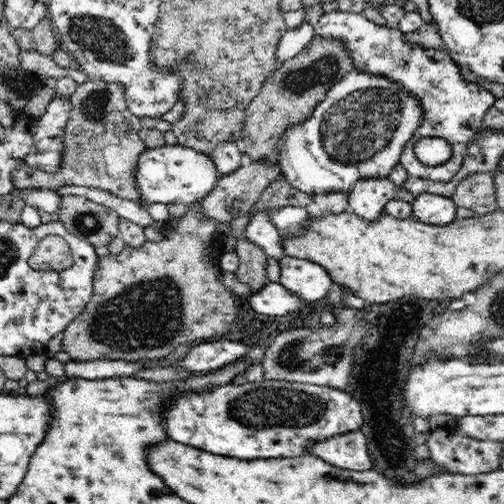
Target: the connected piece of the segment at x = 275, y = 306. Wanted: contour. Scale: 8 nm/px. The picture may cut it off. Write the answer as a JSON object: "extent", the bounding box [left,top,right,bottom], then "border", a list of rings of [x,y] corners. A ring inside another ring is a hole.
{"extent":[248,283,301,316],"border":[[[269,283],[256,294],[249,295],[248,304],[256,314],[263,316],[286,316],[301,307],[298,295],[290,293],[279,283]]]}

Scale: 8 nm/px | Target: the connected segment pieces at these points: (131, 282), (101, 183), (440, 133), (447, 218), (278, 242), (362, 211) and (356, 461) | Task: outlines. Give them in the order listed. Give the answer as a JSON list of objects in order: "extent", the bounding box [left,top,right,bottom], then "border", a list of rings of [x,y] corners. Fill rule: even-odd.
[{"extent":[62,202,239,361],"border":[[[200,202],[192,203],[188,208],[180,220],[169,221],[170,230],[160,242],[147,240],[138,248],[125,244],[119,254],[99,257],[94,294],[78,318],[63,332],[62,350],[71,356],[72,361],[158,359],[174,352],[180,344],[191,345],[208,337],[222,336],[234,328],[234,322],[239,321],[239,301],[223,284],[218,272],[219,258],[224,253],[219,223],[203,216]]]},{"extent":[12,78,148,207],"border":[[[88,78],[87,81],[77,86],[76,92],[70,98],[70,104],[72,108],[63,136],[65,146],[63,166],[60,166],[60,170],[53,174],[37,168],[30,168],[22,162],[20,168],[12,174],[12,184],[15,189],[57,191],[62,184],[70,184],[108,191],[112,195],[140,203],[143,207],[146,207],[148,200],[141,194],[139,182],[136,181],[136,168],[139,157],[147,150],[147,146],[139,136],[141,130],[139,118],[128,110],[128,105],[125,103],[124,90],[114,83],[105,83]]]},{"extent":[313,9,494,184],"border":[[[340,9],[325,12],[313,27],[317,38],[339,40],[348,50],[353,68],[357,71],[380,75],[381,78],[400,83],[404,90],[420,102],[424,116],[405,145],[399,164],[408,171],[409,176],[432,180],[435,184],[449,184],[461,170],[468,148],[478,139],[480,130],[483,130],[482,122],[486,111],[494,104],[494,95],[484,87],[466,81],[460,73],[460,66],[443,48],[430,49],[412,43],[404,39],[403,33],[396,26],[376,25],[366,19],[363,13],[342,12]],[[422,137],[438,137],[448,141],[452,148],[448,165],[430,167],[418,160],[413,149]]]},{"extent":[413,193,456,225],"border":[[[422,193],[414,199],[413,218],[432,225],[448,225],[456,219],[455,202],[434,193]]]},{"extent":[243,210,286,261],"border":[[[268,210],[254,214],[243,235],[248,242],[261,246],[268,257],[278,261],[286,256],[286,249],[283,247],[281,231],[272,224],[271,216]]]},{"extent":[347,179,398,223],"border":[[[388,179],[361,181],[348,194],[347,212],[356,215],[365,223],[378,223],[388,202],[397,193],[398,188]]]},{"extent":[316,430,372,472],"border":[[[362,430],[336,436],[336,440],[328,440],[328,444],[320,444],[320,448],[316,448],[316,456],[344,470],[362,472],[372,468],[368,456],[368,442]]]}]

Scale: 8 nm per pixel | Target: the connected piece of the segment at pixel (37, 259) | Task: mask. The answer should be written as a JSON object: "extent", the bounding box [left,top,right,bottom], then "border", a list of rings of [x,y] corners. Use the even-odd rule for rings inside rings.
{"extent":[29,235,73,272],"border":[[[49,235],[38,242],[29,264],[37,271],[61,272],[73,264],[71,250],[66,239],[60,235]]]}

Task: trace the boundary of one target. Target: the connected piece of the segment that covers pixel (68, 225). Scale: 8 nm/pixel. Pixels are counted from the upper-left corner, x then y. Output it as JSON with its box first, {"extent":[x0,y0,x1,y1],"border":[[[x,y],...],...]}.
{"extent":[58,196,120,246],"border":[[[61,196],[58,221],[75,236],[94,246],[107,245],[120,236],[119,215],[84,196]]]}

